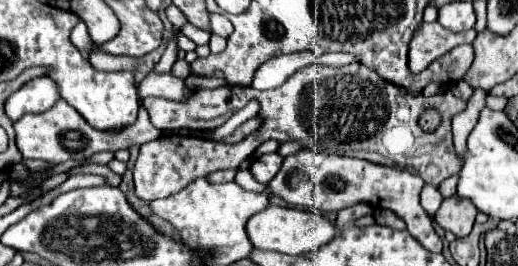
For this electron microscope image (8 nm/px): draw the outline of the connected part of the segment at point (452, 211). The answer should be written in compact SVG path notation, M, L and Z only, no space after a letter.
M451 196L443 200L441 208L435 214L435 222L443 230L451 230L457 238L465 238L475 224L475 216L477 216L477 210L471 202L459 196Z

